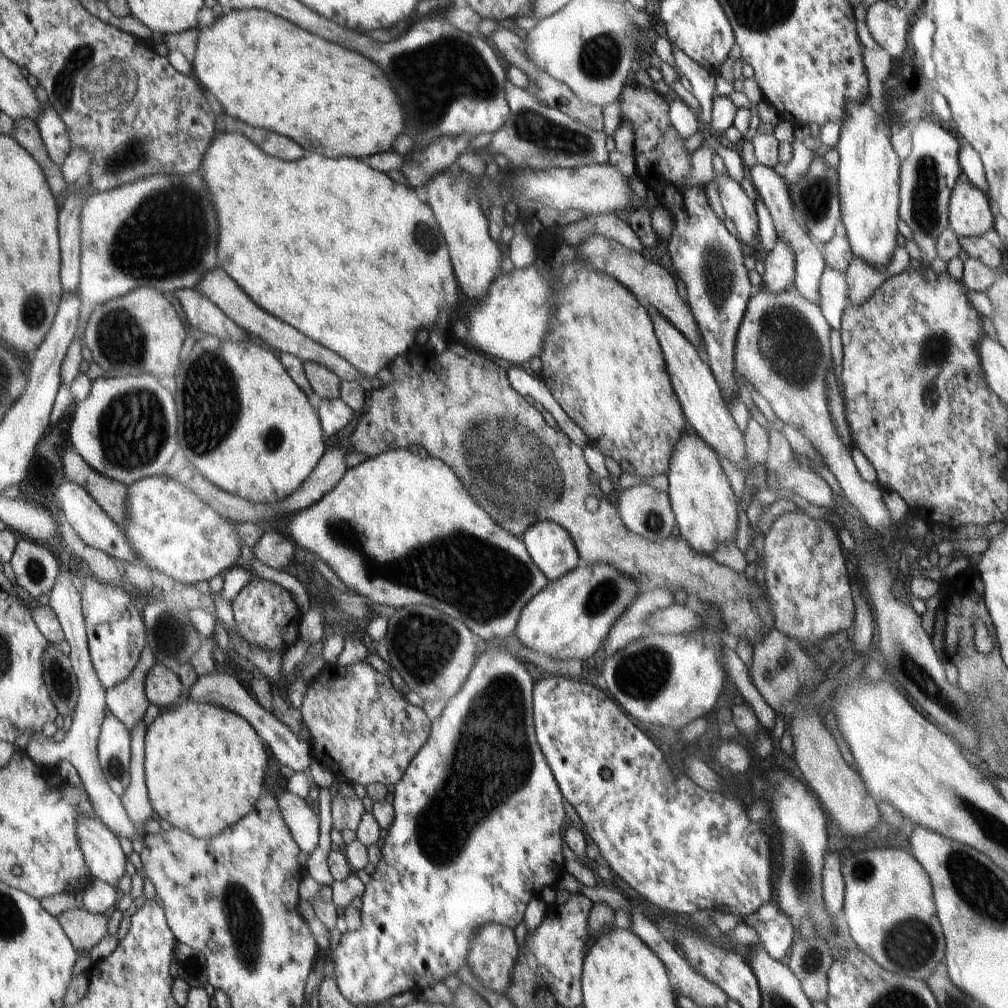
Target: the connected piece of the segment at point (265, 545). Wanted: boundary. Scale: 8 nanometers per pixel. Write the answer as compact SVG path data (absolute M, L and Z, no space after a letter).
M270 529L252 546L252 552L256 559L266 566L284 569L294 559L295 547L288 535Z

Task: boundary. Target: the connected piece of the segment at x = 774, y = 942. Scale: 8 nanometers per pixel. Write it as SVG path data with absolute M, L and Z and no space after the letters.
M757 912L743 919L750 928L757 931L762 948L774 960L780 961L786 954L789 954L789 950L794 944L794 929L796 926L786 914L779 913L774 919L765 919Z

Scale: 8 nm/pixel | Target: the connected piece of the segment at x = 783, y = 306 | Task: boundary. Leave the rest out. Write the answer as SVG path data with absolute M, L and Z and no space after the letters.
M763 289L750 297L738 326L734 344L734 370L764 397L784 424L794 426L804 438L808 438L808 442L822 456L824 464L836 476L843 496L854 504L868 528L880 532L883 538L894 537L894 522L884 503L884 490L878 481L871 483L862 479L854 465L852 452L838 436L830 418L826 374L833 366L830 351L832 329L820 307L806 300L797 290L773 294Z

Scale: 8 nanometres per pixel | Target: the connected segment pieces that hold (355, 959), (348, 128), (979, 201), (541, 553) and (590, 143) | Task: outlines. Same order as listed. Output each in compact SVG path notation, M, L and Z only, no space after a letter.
M489 644L485 652L476 659L474 668L468 674L468 680L464 682L460 692L452 700L448 700L440 716L431 722L428 742L410 761L402 780L397 782L394 788L394 820L392 826L388 828L388 836L381 849L380 862L376 864L375 872L370 875L372 880L365 884L365 891L361 896L360 930L347 931L343 934L332 956L336 975L334 982L342 996L354 1006L366 1004L375 1007L389 1003L390 998L398 994L444 984L447 977L456 976L456 972L460 972L460 968L466 966L468 950L472 948L472 938L477 931L484 928L486 924L492 923L506 926L514 931L524 920L525 910L530 900L541 897L543 888L555 888L566 872L564 850L562 850L564 842L560 838L560 826L567 819L564 812L564 796L558 788L558 783L540 750L535 735L532 678L524 668L524 664L516 656L512 656L512 652L506 648L490 648Z
M241 9L228 12L228 14L223 14L216 19L213 26L198 28L198 42L196 42L196 52L192 66L198 83L205 90L208 90L210 94L214 94L214 98L218 100L223 112L228 117L232 116L232 118L238 118L238 120L242 120L242 122L246 122L250 126L268 129L288 136L309 153L320 153L332 159L350 157L365 160L375 154L392 151L392 146L394 146L392 142L396 140L396 136L402 136L402 130L404 130L404 112L402 112L400 100L394 94L394 90L390 88L390 84L388 84L386 76L382 74L382 70L376 64L372 64L372 60L368 60L368 58L364 58L364 56L360 56L360 54L356 54L352 50L344 50L342 46L330 44L330 42L326 42L326 40L322 40L318 36L312 36L310 32L292 24L289 20L268 11Z
M970 181L954 185L949 198L949 228L958 238L978 237L993 227L987 197Z
M540 521L520 537L538 570L554 582L572 572L580 562L580 555L572 537L559 524Z
M506 81L506 102L509 115L506 122L494 133L489 143L492 154L508 158L516 169L546 170L546 168L574 168L608 164L606 135L572 120L536 100L526 89Z

